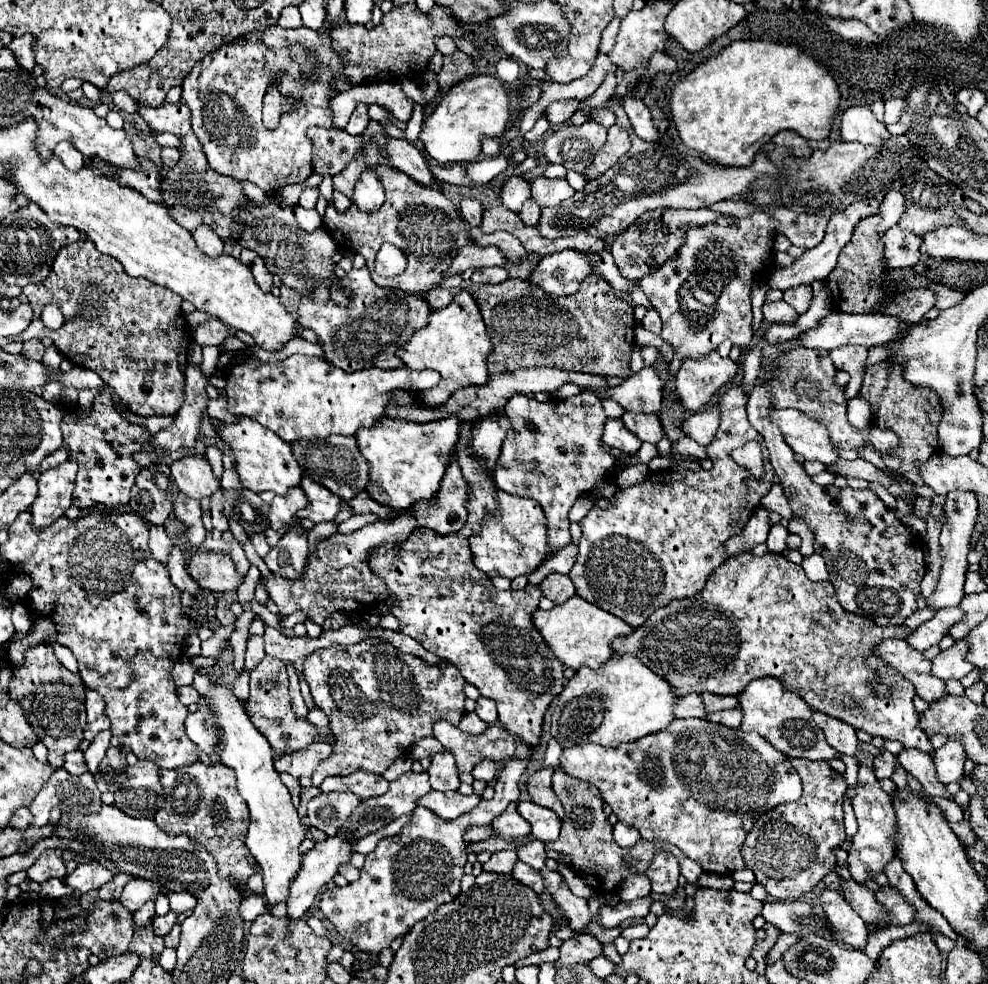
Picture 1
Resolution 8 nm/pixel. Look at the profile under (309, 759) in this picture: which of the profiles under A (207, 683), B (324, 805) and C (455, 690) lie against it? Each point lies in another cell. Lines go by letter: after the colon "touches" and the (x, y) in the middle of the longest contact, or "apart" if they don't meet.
A: touches (274, 766)
B: apart
C: touches (322, 760)

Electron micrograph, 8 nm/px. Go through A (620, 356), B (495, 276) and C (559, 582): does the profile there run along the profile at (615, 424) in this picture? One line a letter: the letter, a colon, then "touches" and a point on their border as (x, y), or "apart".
A: apart
B: apart
C: apart

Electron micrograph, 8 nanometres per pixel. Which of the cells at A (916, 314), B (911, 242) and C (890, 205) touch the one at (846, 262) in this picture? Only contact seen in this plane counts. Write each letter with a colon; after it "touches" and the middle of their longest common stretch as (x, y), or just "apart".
A: touches (892, 303)
B: touches (884, 252)
C: touches (879, 224)

